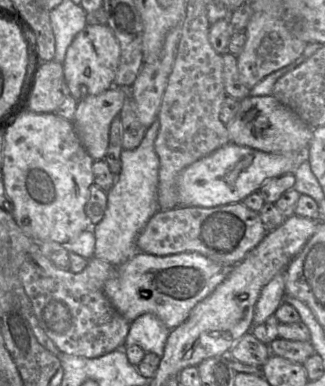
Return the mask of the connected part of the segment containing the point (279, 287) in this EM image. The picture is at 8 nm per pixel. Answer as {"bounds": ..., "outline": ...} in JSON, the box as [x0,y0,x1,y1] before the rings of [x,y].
{"bounds":[252,271,285,328],"outline":[[[285,271],[277,273],[261,290],[260,296],[255,304],[252,328],[265,324],[270,315],[283,302],[285,297]]]}

